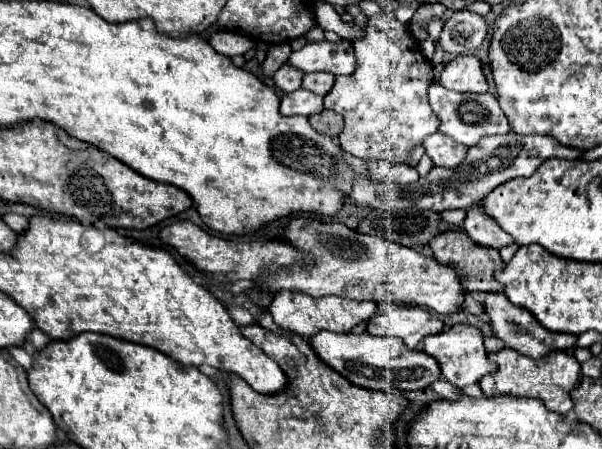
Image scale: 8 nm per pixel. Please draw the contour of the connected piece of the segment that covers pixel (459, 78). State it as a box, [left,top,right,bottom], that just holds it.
[440,56,488,92]

